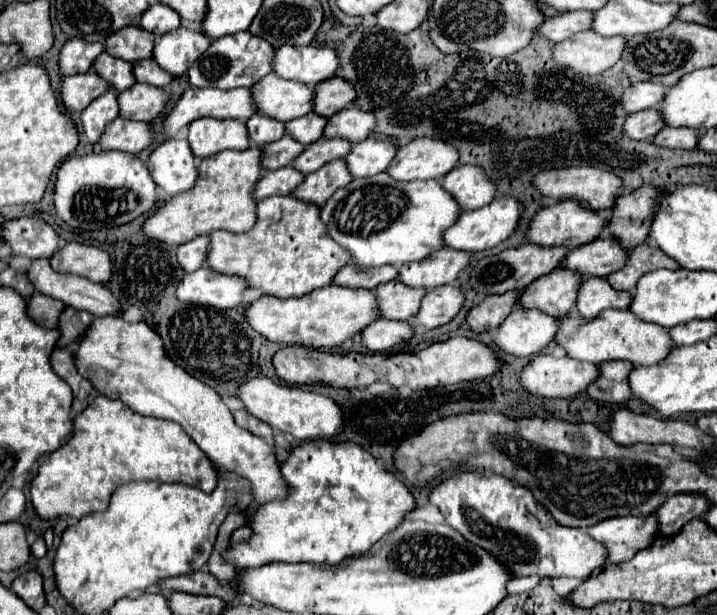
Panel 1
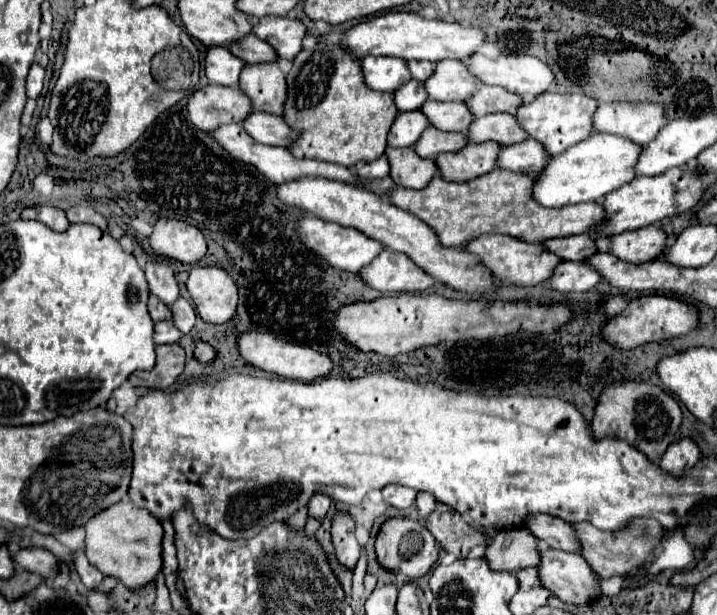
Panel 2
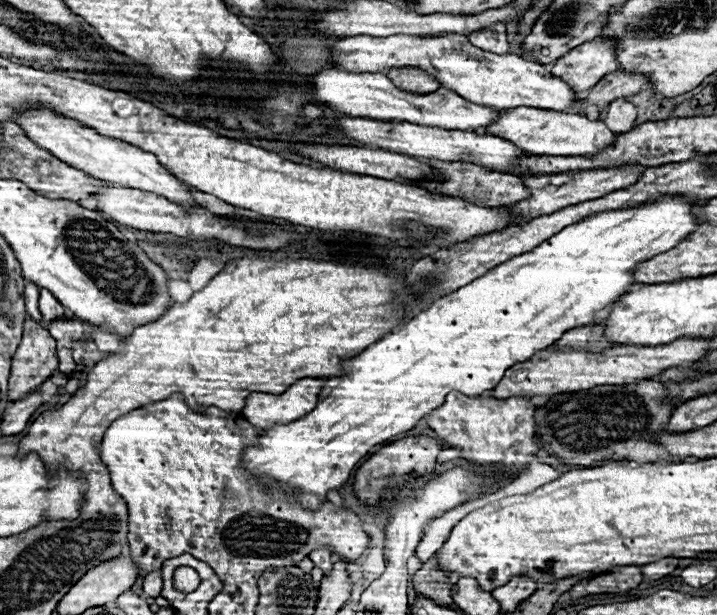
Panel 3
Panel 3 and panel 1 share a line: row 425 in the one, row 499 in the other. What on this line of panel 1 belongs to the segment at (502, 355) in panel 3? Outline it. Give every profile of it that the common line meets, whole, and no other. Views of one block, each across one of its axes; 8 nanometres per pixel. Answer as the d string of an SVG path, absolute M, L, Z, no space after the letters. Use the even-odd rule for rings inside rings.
M306 440L294 446L290 458L282 464L282 476L292 488L286 500L272 500L248 516L248 524L254 534L248 542L230 546L222 556L236 568L256 568L268 562L312 562L312 564L340 564L350 556L366 554L372 544L390 534L408 512L416 508L416 498L394 472L386 470L354 442L330 442L330 440Z

